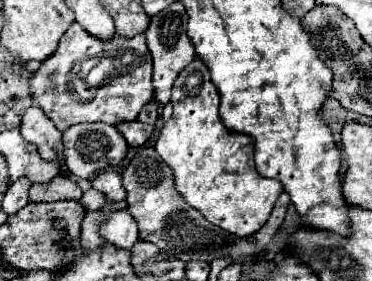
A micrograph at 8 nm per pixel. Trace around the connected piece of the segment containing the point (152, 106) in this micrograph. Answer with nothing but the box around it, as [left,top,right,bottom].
[138,102,158,126]

